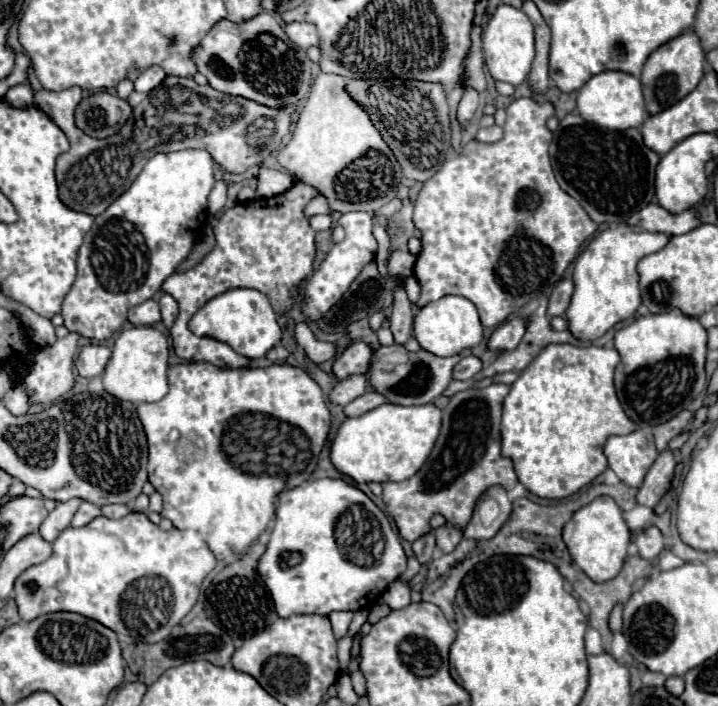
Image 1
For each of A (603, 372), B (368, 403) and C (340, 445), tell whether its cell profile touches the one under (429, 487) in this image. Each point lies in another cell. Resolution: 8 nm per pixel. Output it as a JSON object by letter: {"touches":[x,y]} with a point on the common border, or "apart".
{"A":{"touches":[500,440]},"B":"apart","C":{"touches":[425,460]}}

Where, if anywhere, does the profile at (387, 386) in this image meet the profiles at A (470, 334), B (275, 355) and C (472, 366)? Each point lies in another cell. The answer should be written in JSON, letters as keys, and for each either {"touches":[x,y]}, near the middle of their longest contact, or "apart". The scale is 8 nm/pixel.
{"A":{"touches":[438,355]},"B":"apart","C":{"touches":[454,367]}}

